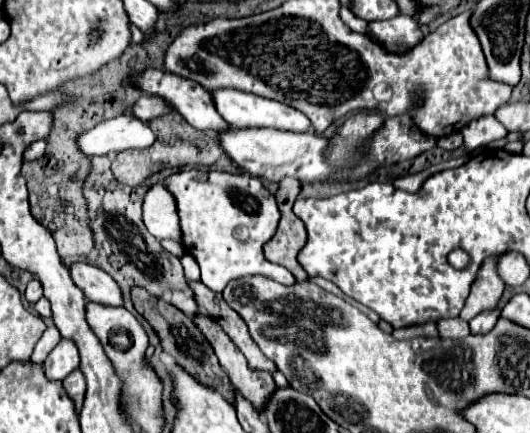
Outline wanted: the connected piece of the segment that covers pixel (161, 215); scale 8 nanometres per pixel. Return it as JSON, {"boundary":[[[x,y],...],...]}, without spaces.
{"boundary":[[[155,184],[147,191],[142,211],[145,227],[155,238],[173,239],[185,247],[175,198],[162,184]]]}

